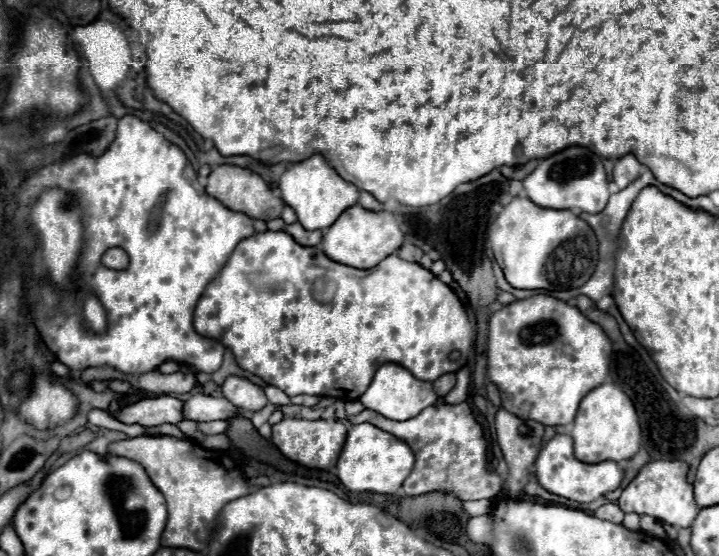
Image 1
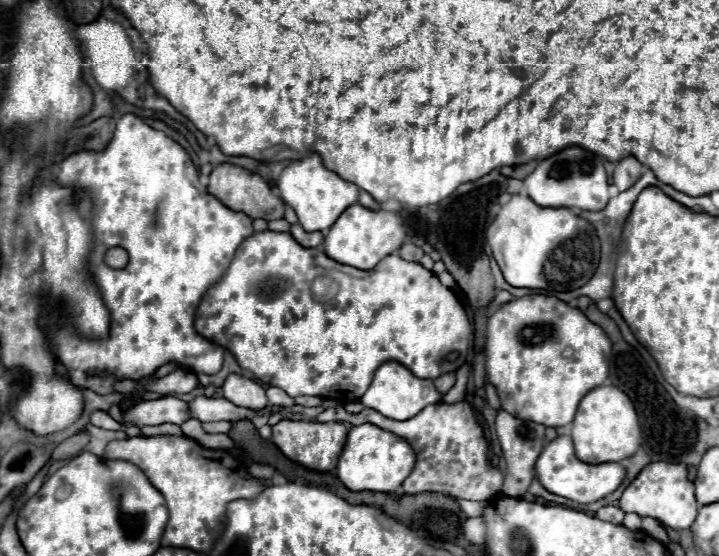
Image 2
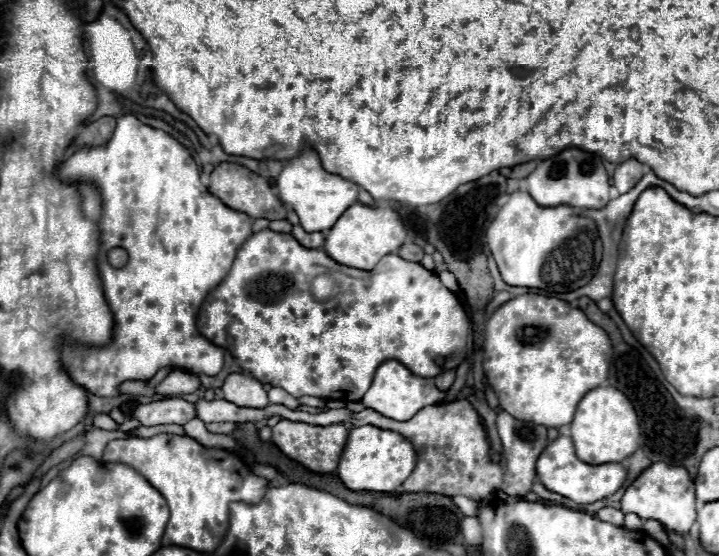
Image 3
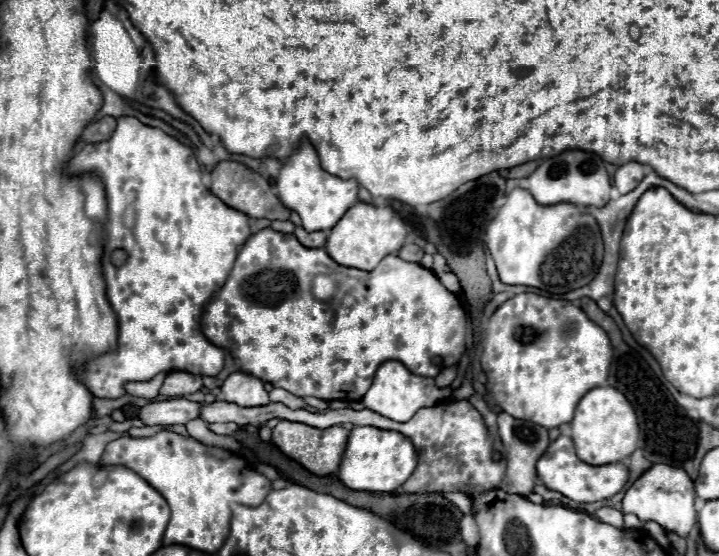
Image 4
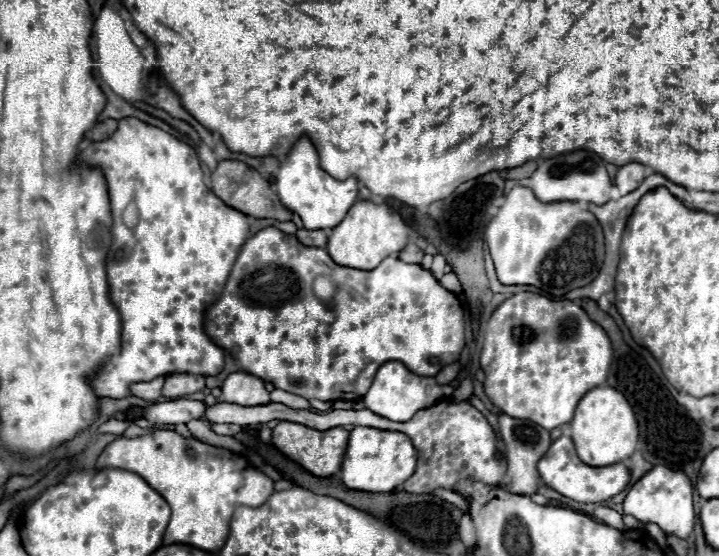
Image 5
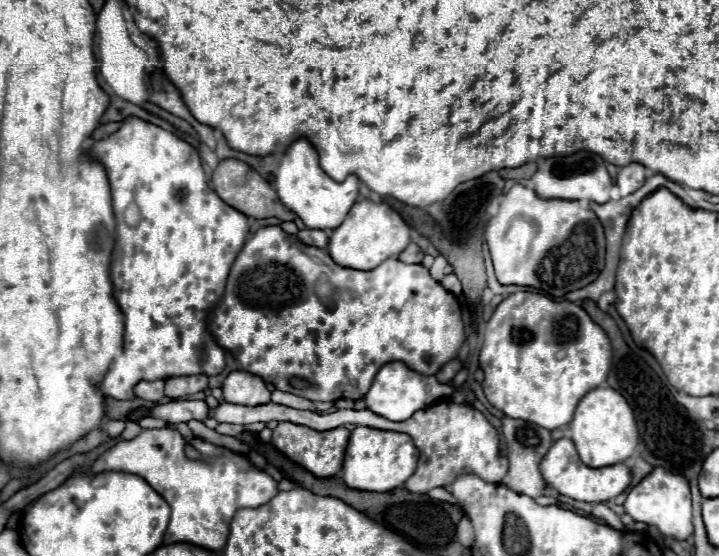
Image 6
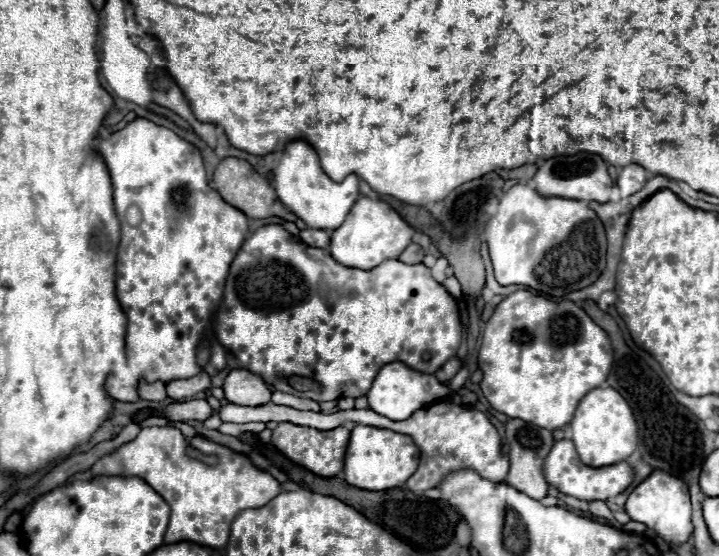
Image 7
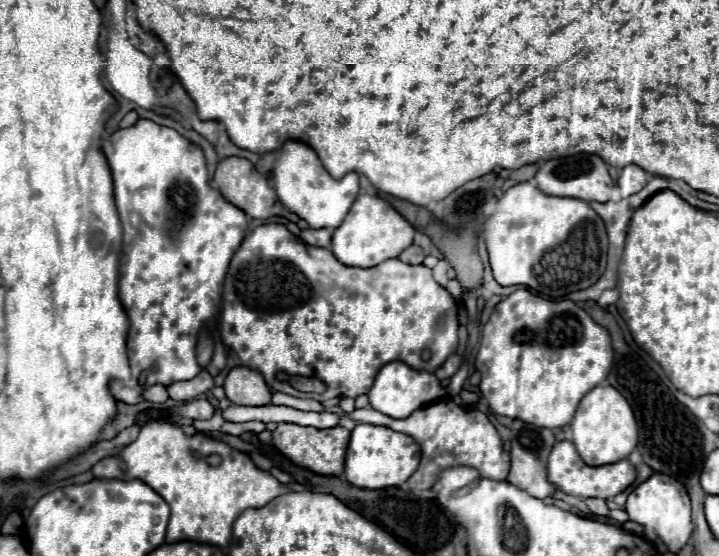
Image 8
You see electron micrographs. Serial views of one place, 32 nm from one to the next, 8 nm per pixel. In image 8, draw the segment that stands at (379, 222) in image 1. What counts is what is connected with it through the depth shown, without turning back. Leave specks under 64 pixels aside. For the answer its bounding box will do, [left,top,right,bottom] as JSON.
[332,194,416,268]

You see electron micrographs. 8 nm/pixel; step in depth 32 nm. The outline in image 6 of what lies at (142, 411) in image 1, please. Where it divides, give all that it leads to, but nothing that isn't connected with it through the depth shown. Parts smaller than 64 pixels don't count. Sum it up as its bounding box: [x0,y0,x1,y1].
[148,400,208,424]

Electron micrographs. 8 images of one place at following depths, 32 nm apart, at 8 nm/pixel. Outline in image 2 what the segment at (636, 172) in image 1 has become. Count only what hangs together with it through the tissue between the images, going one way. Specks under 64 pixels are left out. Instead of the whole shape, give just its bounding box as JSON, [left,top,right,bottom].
[612,156,644,192]

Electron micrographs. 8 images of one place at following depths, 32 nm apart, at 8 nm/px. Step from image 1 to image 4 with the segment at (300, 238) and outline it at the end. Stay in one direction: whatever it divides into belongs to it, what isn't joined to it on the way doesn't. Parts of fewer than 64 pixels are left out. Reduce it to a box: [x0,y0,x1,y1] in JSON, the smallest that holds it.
[294,226,326,248]

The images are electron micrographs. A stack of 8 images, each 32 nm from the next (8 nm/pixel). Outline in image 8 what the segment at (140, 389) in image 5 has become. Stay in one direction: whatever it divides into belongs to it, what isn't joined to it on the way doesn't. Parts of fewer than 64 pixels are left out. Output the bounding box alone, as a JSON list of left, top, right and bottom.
[142,384,168,402]

